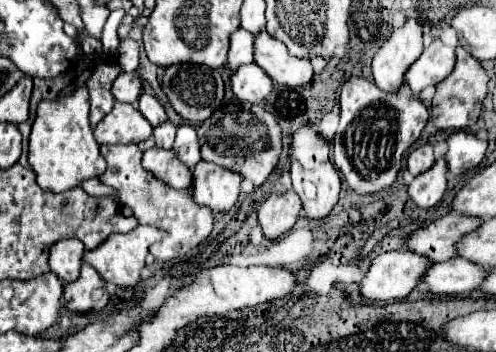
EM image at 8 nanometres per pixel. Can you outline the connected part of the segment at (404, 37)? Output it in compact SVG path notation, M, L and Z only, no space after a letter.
M410 19L402 29L396 29L374 55L372 75L376 85L386 93L398 91L398 87L404 85L408 67L418 59L418 55L422 55L422 51L422 29L414 19Z

